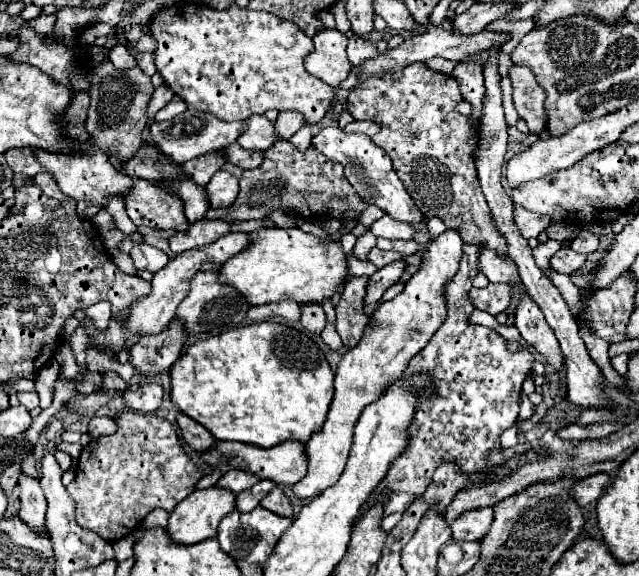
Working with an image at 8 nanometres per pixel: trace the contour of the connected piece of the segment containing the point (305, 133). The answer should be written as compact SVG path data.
M303 126L301 130L297 130L297 134L291 136L291 144L297 146L297 150L305 152L309 146L311 146L311 138L313 138L313 132L309 126Z

